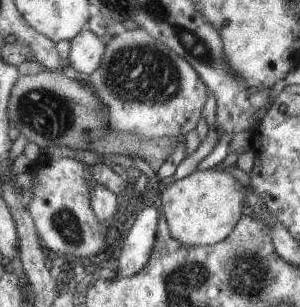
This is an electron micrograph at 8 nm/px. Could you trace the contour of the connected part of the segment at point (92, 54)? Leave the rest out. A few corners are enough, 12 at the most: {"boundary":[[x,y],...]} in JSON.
{"boundary":[[83,32],[70,41],[67,58],[83,79],[99,67],[103,38]]}

